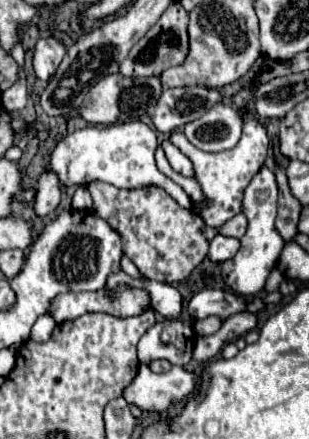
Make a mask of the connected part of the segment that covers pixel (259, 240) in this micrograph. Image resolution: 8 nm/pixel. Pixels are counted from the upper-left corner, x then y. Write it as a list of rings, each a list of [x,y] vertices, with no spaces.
[[[261,167],[261,171],[251,179],[251,183],[245,189],[243,195],[243,213],[249,221],[247,233],[241,237],[241,247],[235,253],[235,257],[227,259],[223,263],[223,279],[227,281],[227,287],[231,291],[237,291],[237,295],[253,297],[263,291],[265,279],[275,267],[279,253],[285,245],[279,231],[275,231],[275,217],[277,217],[277,183],[273,171],[267,167]]]

